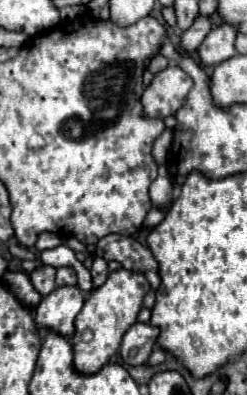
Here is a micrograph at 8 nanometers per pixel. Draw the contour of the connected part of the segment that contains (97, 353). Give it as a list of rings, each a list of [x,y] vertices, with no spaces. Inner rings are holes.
[[[119,269],[119,271],[113,271],[107,277],[107,281],[89,295],[83,309],[79,311],[79,317],[75,317],[77,329],[75,329],[75,335],[71,337],[73,353],[75,353],[73,361],[75,361],[75,369],[79,369],[79,373],[97,373],[119,351],[121,339],[123,339],[125,331],[137,321],[137,313],[139,313],[143,297],[149,289],[151,287],[143,273]],[[85,331],[93,333],[91,341],[81,339],[81,335]]]

